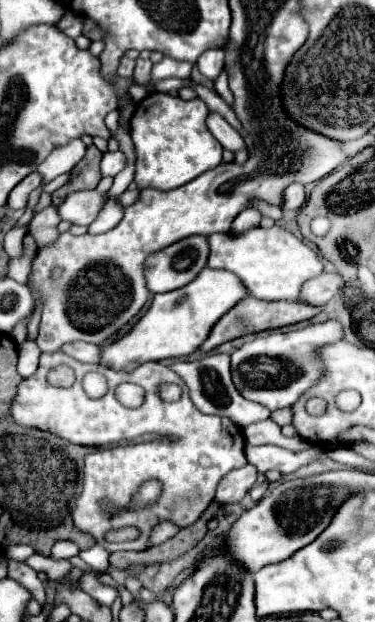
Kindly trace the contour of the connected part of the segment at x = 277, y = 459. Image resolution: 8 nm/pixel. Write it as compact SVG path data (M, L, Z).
M261 445L245 447L245 457L249 463L257 467L259 473L265 473L269 469L279 469L281 473L291 473L297 471L299 467L305 467L310 462L317 459L320 455L326 454L328 448L319 445L300 452L290 452L273 445Z

